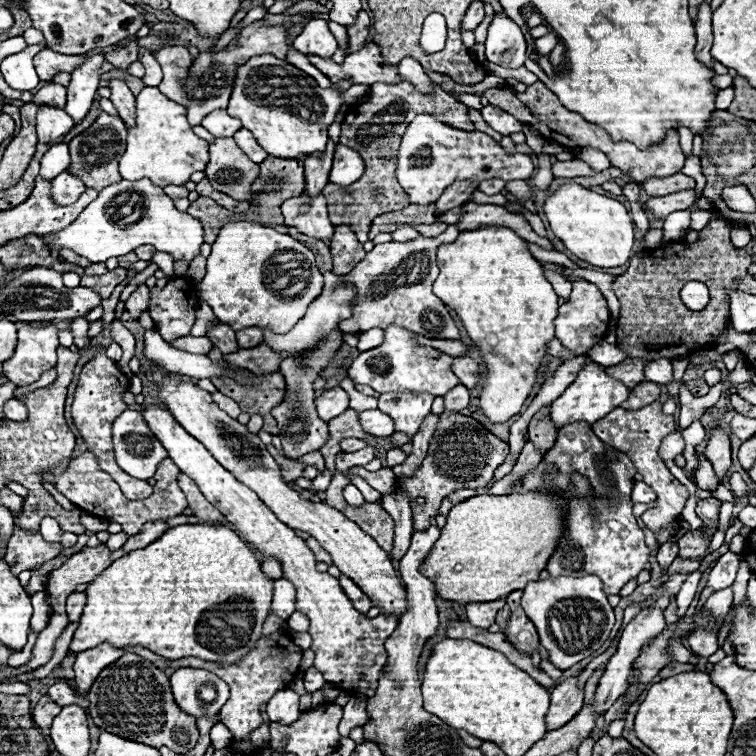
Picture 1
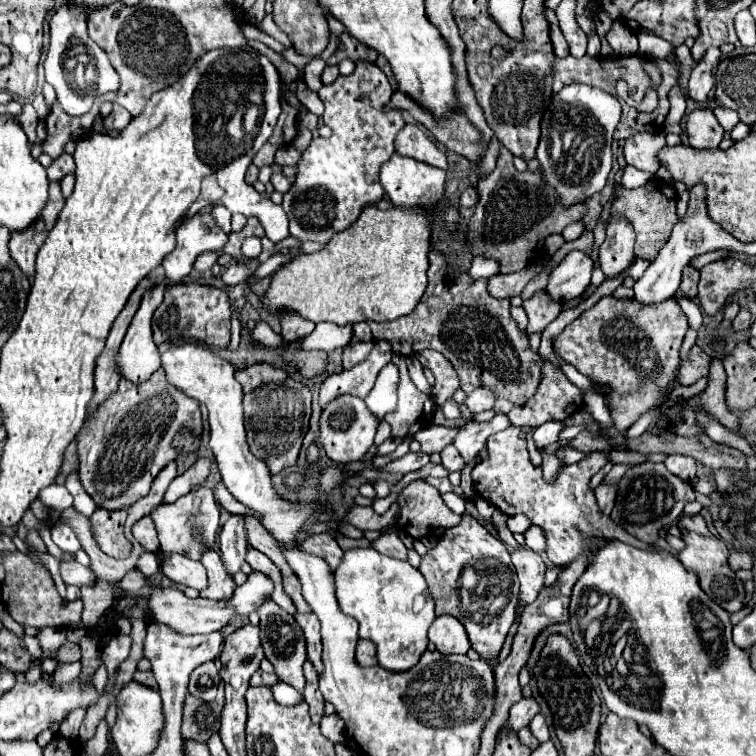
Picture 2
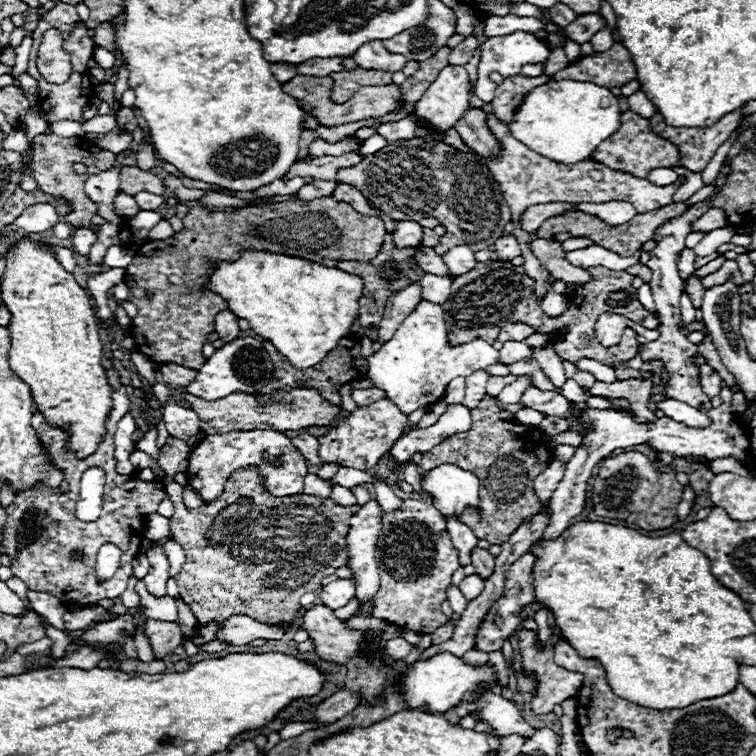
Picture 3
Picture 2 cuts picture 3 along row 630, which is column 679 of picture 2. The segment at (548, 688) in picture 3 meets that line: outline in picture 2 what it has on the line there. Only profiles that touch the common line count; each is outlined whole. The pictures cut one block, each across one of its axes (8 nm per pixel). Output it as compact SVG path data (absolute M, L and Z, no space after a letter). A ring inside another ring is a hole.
M682 516L682 520L678 522L678 528L682 534L682 540L686 542L686 548L676 558L684 564L686 570L696 572L700 588L716 604L720 604L730 614L738 612L742 608L742 600L744 600L744 586L728 566L728 548L724 546L724 542L710 534L702 516Z

